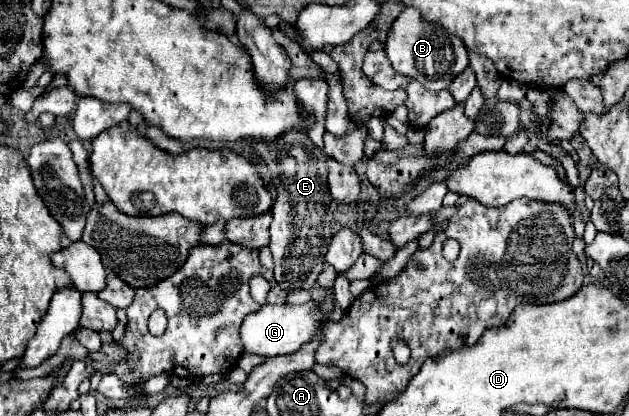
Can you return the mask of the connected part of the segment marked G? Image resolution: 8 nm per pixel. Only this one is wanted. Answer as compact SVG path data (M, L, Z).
M310 300L302 306L264 304L258 312L248 314L244 318L244 324L240 328L240 338L242 338L246 352L270 358L270 356L292 354L292 352L300 350L302 344L310 342L316 336L318 326L322 328L322 324L324 324L324 314L320 312L320 304L316 300Z

